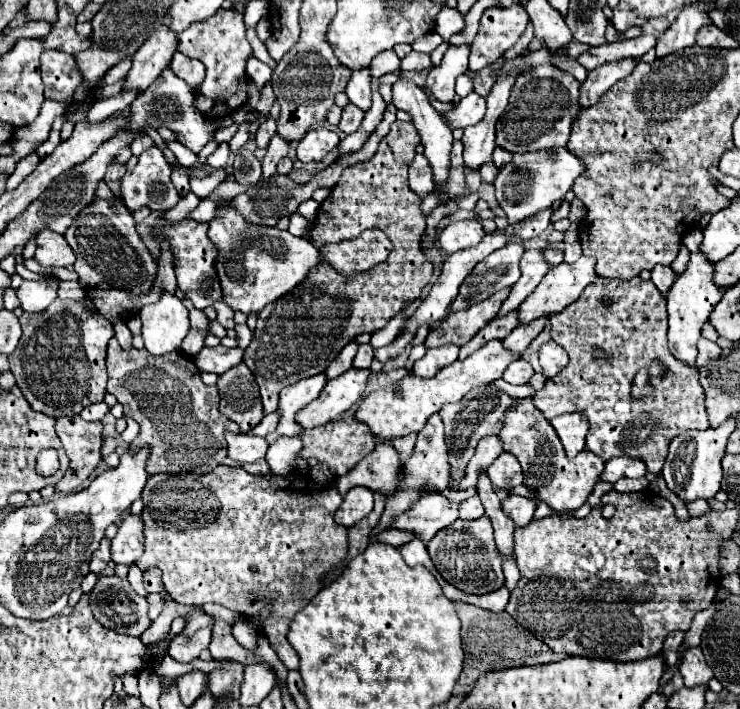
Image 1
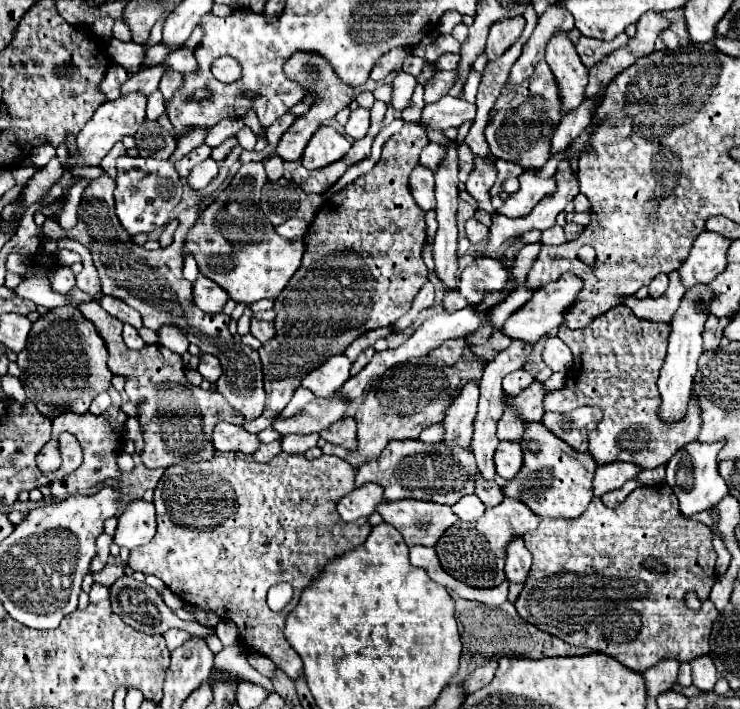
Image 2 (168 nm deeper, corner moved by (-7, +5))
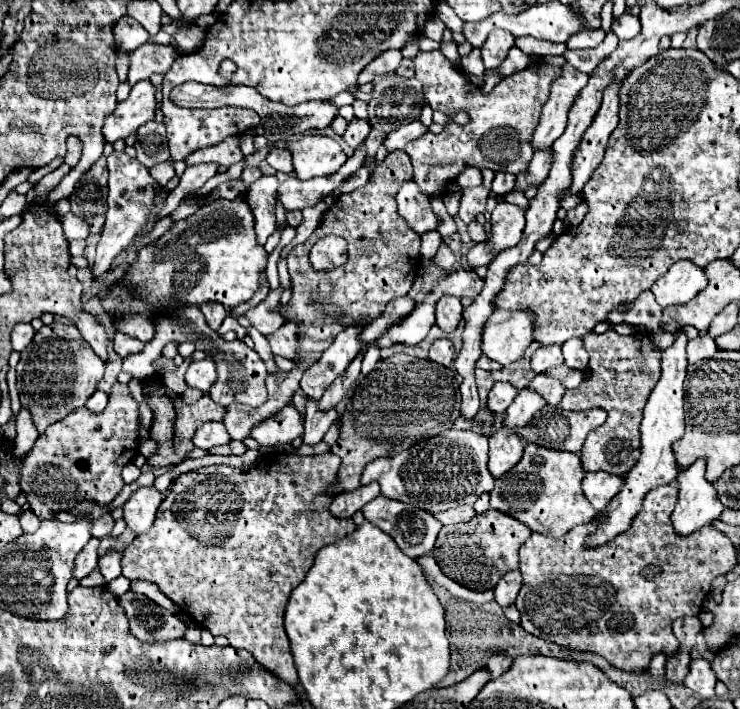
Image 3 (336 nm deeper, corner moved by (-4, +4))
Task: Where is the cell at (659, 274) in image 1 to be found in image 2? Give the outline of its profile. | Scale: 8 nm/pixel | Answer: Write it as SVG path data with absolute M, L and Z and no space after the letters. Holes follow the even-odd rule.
M660 273L654 281L650 281L650 285L648 285L648 295L650 295L650 297L660 297L660 295L666 291L666 287L668 287L668 275Z

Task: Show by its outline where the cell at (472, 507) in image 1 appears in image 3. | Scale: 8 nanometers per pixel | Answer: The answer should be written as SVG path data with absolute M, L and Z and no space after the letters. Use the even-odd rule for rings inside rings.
M455 506L451 510L445 510L445 512L439 512L435 518L443 524L459 524L459 522L469 522L471 518L475 516L475 510L473 506Z

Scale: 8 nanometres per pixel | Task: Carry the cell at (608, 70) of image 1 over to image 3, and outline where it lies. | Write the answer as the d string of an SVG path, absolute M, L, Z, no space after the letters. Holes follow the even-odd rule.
M553 148L535 150L535 156L533 156L527 172L517 176L517 186L515 188L523 192L525 186L529 186L529 184L537 184L539 186L547 178L547 174L551 170L551 162L553 162Z

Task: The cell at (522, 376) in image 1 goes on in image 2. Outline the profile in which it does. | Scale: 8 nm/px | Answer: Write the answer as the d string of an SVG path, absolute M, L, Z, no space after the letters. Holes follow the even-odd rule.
M520 369L520 371L514 371L514 373L510 373L508 377L504 377L502 389L504 389L504 393L506 393L506 395L516 397L516 395L518 395L520 391L524 391L532 381L534 381L534 379L532 379L532 375L530 375L528 371Z

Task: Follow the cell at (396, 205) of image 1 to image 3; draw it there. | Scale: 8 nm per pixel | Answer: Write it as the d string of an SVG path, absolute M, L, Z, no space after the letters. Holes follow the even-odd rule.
M405 150L387 154L385 160L375 166L367 184L357 188L355 192L339 196L335 204L325 212L321 226L311 234L311 238L301 246L295 246L287 254L291 274L291 300L281 308L287 322L293 322L297 326L299 358L293 360L295 368L291 372L275 370L275 374L267 376L269 396L263 406L252 408L237 403L227 406L223 424L233 440L245 440L251 434L253 426L265 422L283 406L291 404L293 394L299 390L303 372L321 358L321 352L333 344L335 336L341 330L357 324L361 324L363 328L369 326L383 314L385 306L393 298L407 296L421 268L421 236L413 228L409 228L405 218L399 216L395 194L409 178L413 178L409 154ZM327 234L337 234L347 240L347 262L327 272L315 272L309 260L309 250L319 238Z

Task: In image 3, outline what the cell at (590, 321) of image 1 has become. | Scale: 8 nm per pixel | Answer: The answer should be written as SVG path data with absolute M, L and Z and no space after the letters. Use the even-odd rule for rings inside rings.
M591 330L583 336L583 344L589 352L587 374L575 390L567 390L563 394L559 406L565 410L603 408L607 412L605 424L587 436L579 458L587 472L603 470L625 476L641 456L639 424L643 420L643 406L659 380L663 350L655 348L649 332L621 336L615 330L607 330L603 334Z

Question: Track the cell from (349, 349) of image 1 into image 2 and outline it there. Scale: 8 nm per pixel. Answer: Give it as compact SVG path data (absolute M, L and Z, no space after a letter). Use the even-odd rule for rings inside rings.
M394 325L380 327L380 329L374 329L374 331L368 331L368 333L360 335L360 337L346 349L346 355L348 355L352 361L356 361L356 357L358 357L366 347L374 345L378 339L384 339L384 337L388 337L388 335L392 335L392 333L394 333Z

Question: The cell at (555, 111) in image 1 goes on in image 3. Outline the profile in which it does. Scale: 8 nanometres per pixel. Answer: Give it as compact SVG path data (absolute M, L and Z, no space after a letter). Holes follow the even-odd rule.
M439 50L419 52L415 58L415 78L423 84L423 94L433 110L443 110L455 116L459 110L467 110L471 120L465 126L457 126L453 120L445 126L441 134L423 134L421 138L409 142L405 150L411 156L415 180L429 196L453 180L463 166L489 168L493 172L521 174L527 170L533 158L531 136L537 128L541 108L547 102L551 80L557 76L559 66L547 62L531 64L529 68L503 78L491 94L481 94L481 90L469 84L459 66L453 66Z

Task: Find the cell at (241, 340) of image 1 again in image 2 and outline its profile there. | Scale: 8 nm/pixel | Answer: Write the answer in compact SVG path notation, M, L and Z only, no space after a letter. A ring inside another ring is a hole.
M252 319L250 333L252 333L256 339L260 339L262 343L268 343L268 341L274 337L276 329L274 329L274 325L272 325L272 323L268 323L268 321L258 321L258 319Z

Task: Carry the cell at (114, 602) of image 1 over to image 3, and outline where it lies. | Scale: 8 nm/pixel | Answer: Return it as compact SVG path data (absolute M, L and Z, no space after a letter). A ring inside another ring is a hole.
M127 590L117 598L119 606L125 610L129 620L129 630L141 642L165 642L173 638L183 638L185 624L169 610L151 602L145 594Z

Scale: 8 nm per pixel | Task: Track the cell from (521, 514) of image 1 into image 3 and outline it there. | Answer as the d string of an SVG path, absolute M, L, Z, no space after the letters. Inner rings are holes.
M487 510L473 516L471 522L463 522L461 526L443 526L433 548L433 558L437 560L445 576L469 590L483 592L495 588L505 572L519 566L517 552L529 536L531 530L509 514L503 514L499 510Z

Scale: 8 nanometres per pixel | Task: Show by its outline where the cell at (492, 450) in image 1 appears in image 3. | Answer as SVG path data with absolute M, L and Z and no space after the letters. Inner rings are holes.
M527 388L521 390L517 394L517 398L513 400L513 404L503 414L503 428L517 434L521 428L525 428L531 422L535 412L541 410L543 406L545 406L545 402L541 396L537 396L537 392L527 390Z

